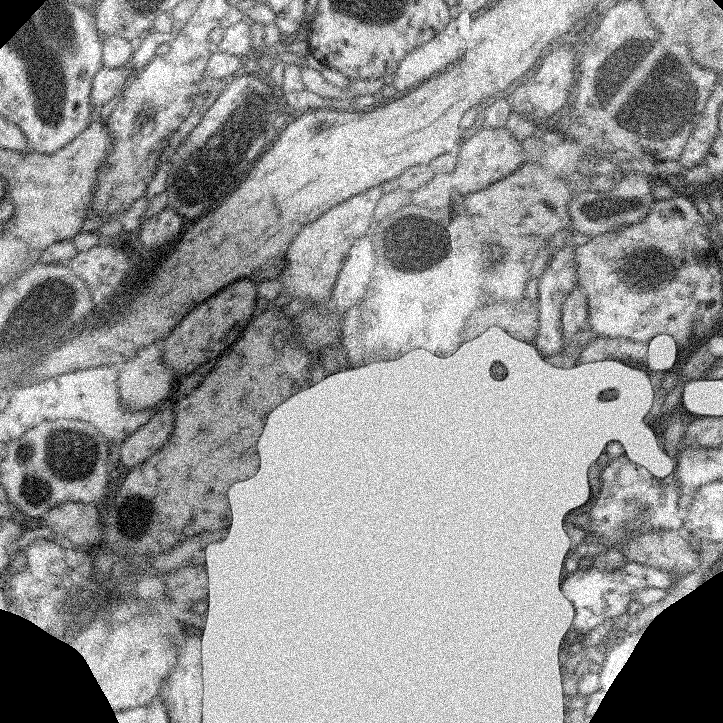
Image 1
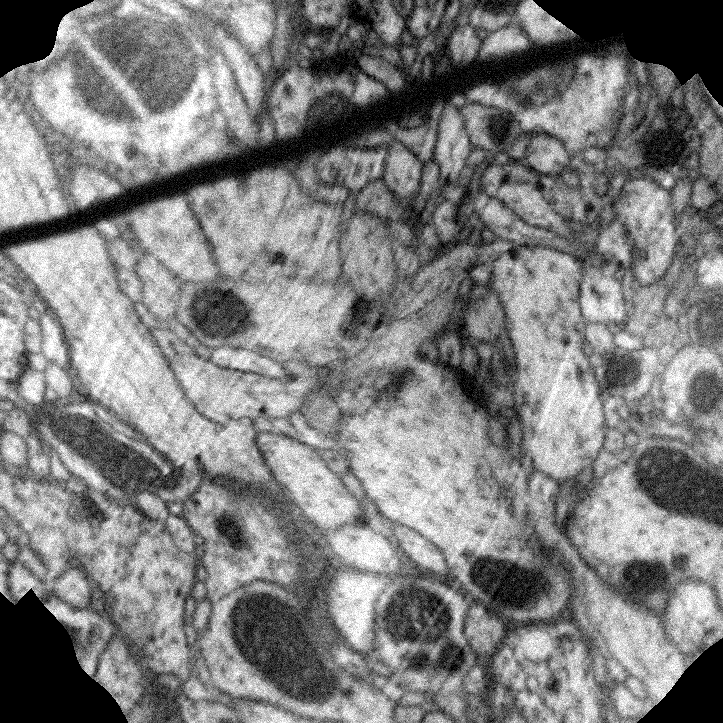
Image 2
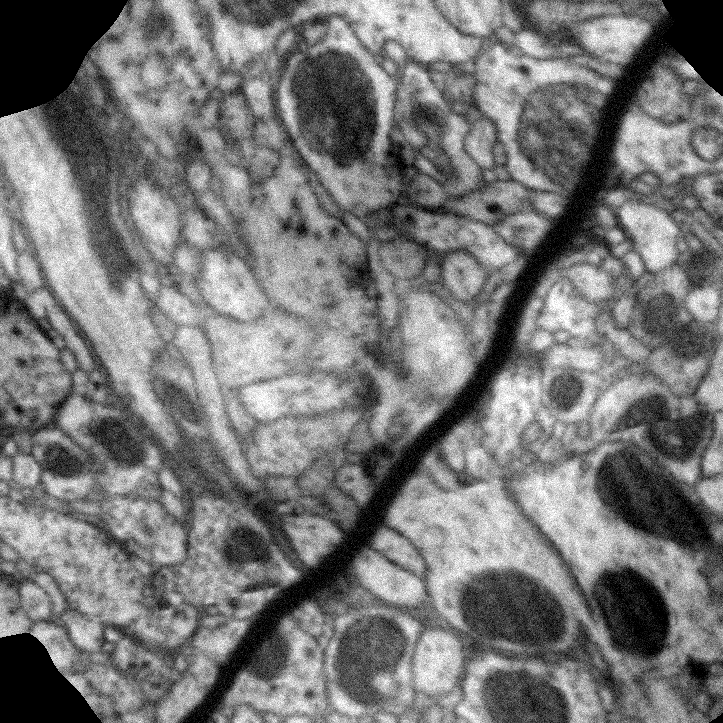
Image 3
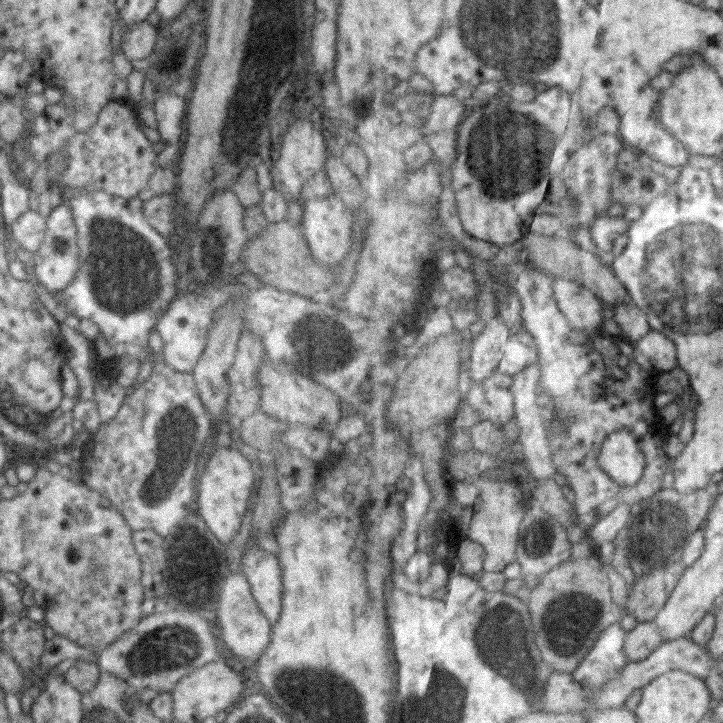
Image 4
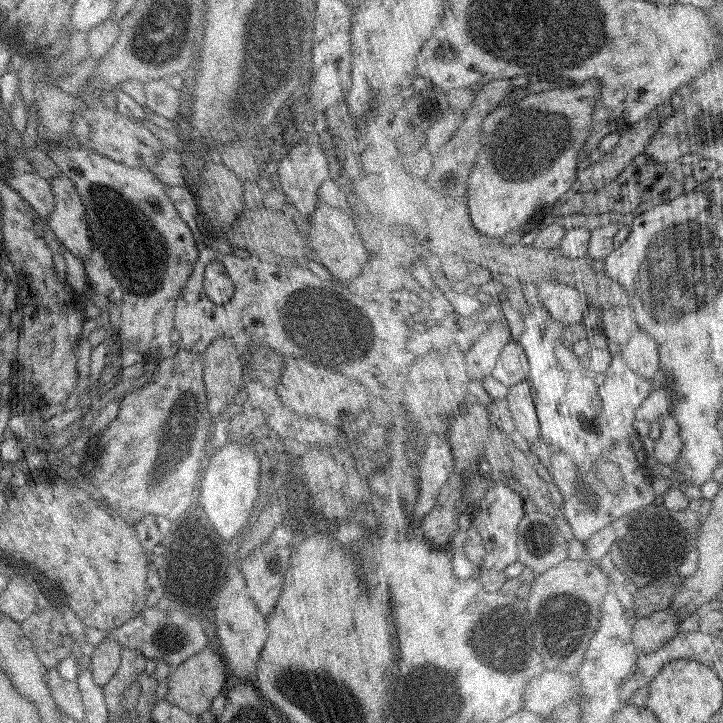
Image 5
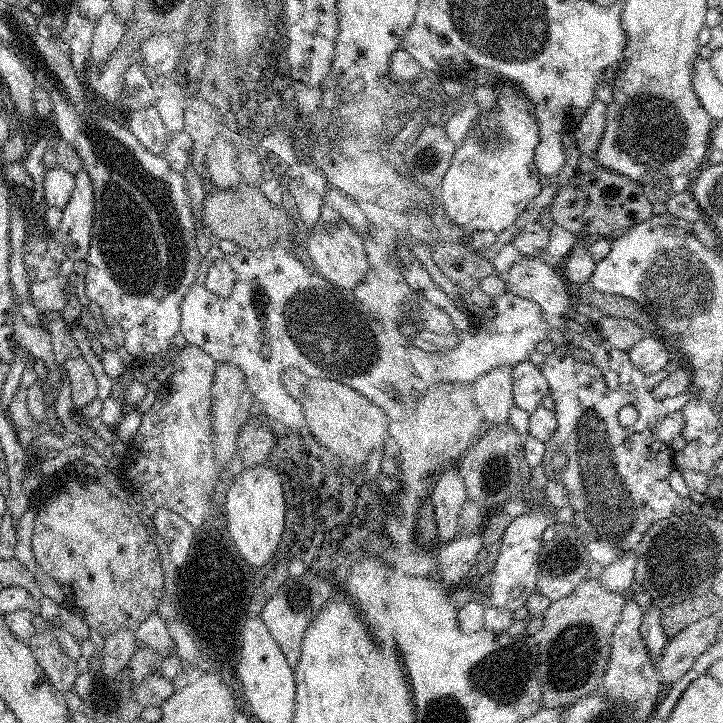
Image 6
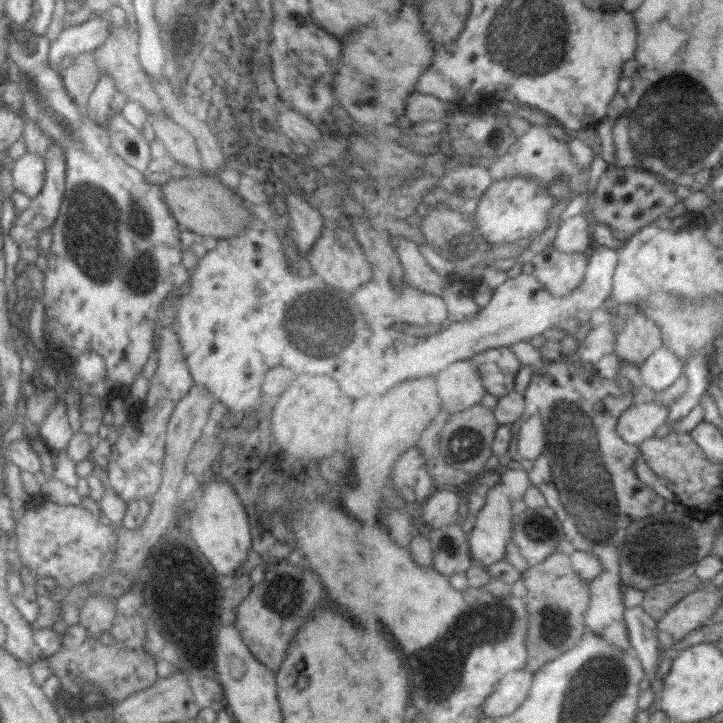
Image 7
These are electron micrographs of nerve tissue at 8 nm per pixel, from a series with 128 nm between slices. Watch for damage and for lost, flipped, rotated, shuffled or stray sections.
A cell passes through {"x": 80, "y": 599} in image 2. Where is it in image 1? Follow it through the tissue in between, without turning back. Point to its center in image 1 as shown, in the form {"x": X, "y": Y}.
{"x": 109, "y": 82}

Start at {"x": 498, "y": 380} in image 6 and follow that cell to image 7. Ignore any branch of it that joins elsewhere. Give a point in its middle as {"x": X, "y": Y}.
{"x": 462, "y": 387}

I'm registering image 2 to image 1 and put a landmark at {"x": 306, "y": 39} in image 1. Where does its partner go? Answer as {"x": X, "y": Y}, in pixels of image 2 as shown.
{"x": 2, "y": 379}

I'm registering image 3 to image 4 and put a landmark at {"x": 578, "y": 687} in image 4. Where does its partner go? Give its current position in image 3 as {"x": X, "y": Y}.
{"x": 721, "y": 485}

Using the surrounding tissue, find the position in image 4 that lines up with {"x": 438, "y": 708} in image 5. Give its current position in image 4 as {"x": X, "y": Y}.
{"x": 444, "y": 702}

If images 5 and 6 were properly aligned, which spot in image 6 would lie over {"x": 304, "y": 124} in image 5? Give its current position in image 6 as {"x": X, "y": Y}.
{"x": 286, "y": 85}

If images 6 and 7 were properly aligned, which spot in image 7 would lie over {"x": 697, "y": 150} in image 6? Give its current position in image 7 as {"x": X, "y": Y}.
{"x": 721, "y": 143}

